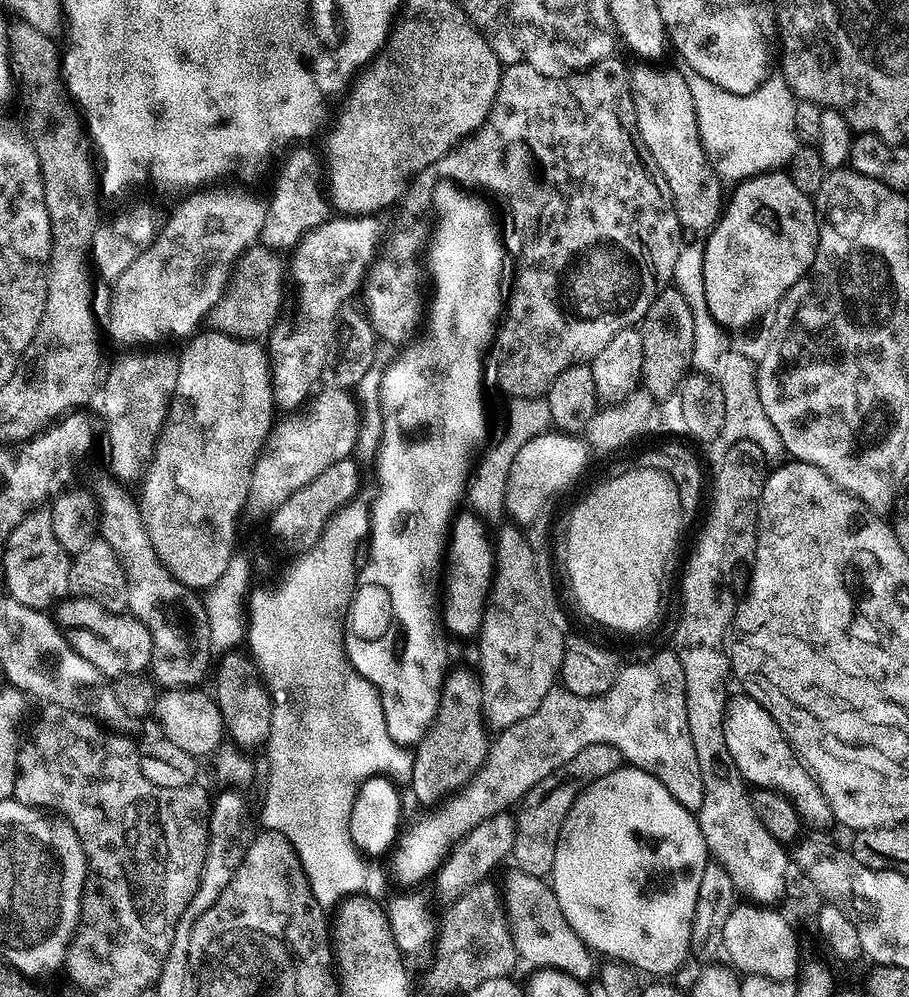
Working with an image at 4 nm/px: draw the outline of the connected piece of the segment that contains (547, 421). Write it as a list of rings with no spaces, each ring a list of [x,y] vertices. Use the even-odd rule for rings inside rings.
[[[532,397],[530,399],[514,398],[509,401],[510,420],[512,426],[506,438],[498,447],[492,449],[486,456],[484,462],[477,465],[468,487],[469,509],[473,515],[478,517],[483,523],[490,524],[496,522],[504,514],[504,498],[506,482],[510,465],[514,460],[518,450],[529,441],[530,437],[539,436],[551,425],[550,410],[548,403],[541,397]]]

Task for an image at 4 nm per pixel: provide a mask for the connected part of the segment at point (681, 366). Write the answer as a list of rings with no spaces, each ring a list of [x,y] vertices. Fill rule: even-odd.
[[[675,286],[661,288],[657,292],[650,310],[646,310],[644,319],[638,325],[638,331],[642,338],[642,374],[640,379],[643,391],[649,392],[657,402],[663,402],[667,396],[675,397],[692,368],[692,351],[694,350],[693,315],[690,306],[687,305],[686,298]]]

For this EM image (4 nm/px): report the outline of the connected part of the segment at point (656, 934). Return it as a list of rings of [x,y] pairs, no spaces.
[[[622,766],[606,774],[606,778],[598,778],[598,782],[584,789],[580,797],[570,806],[570,814],[566,814],[566,822],[562,822],[558,846],[554,850],[550,883],[558,898],[558,906],[562,906],[562,914],[566,914],[566,922],[570,922],[570,926],[584,939],[584,943],[593,953],[600,955],[601,952],[602,955],[608,956],[604,958],[609,961],[627,964],[637,973],[649,972],[652,975],[649,977],[652,978],[668,978],[671,972],[676,972],[683,966],[684,959],[686,961],[689,959],[692,950],[690,934],[694,922],[694,902],[698,902],[698,886],[702,883],[702,870],[706,870],[708,863],[710,863],[708,847],[702,838],[700,823],[697,822],[695,815],[688,812],[686,806],[679,804],[674,794],[670,794],[670,790],[666,790],[666,786],[658,782],[658,778],[646,774],[646,770],[641,768]]]

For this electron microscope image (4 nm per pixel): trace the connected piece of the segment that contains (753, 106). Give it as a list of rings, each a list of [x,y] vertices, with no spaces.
[[[681,63],[678,71],[682,78],[686,78],[686,86],[690,86],[704,153],[717,176],[725,181],[741,182],[787,165],[798,141],[794,130],[796,100],[783,76],[769,75],[758,90],[750,94],[734,94],[730,90],[722,90],[722,86],[714,86],[710,78],[702,78],[698,70],[686,63]]]

